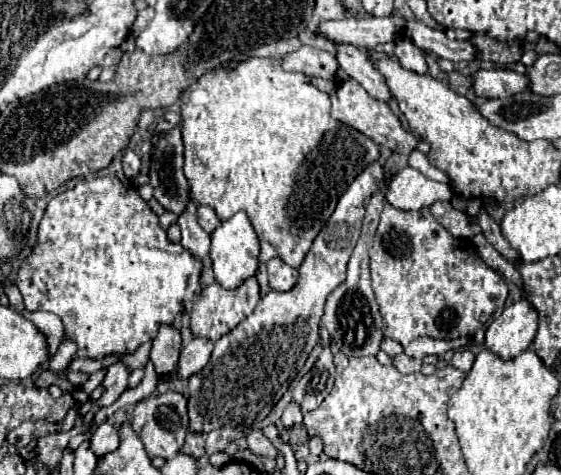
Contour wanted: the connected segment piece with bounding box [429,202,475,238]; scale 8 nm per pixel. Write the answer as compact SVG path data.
M435 202L429 210L435 216L435 220L443 228L447 228L447 232L455 234L455 238L473 238L475 236L475 228L467 220L467 216L459 210L455 210L449 202Z

